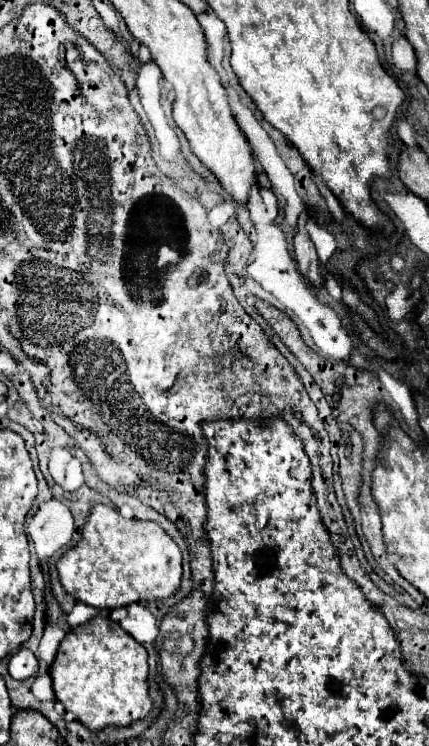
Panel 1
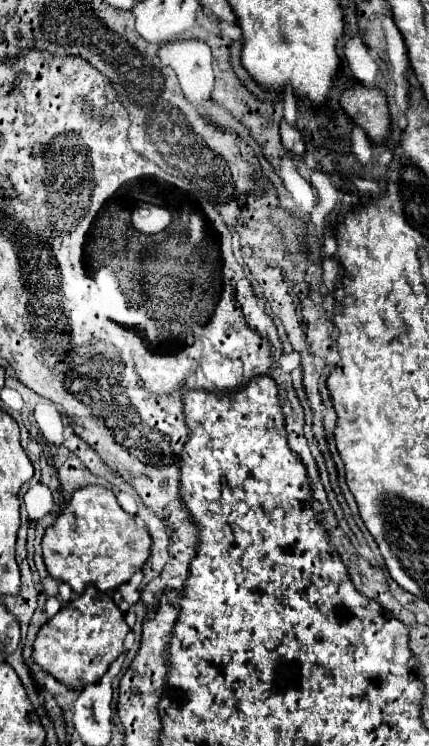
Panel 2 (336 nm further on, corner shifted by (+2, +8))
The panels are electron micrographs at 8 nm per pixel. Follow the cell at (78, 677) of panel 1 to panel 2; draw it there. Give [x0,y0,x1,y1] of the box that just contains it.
[32,588,130,688]

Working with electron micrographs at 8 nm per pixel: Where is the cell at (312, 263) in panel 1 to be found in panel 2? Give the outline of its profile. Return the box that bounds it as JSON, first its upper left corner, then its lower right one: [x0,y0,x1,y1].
[280,120,306,156]

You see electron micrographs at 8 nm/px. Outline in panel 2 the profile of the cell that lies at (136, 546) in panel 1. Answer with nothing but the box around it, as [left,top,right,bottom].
[42,486,152,594]

